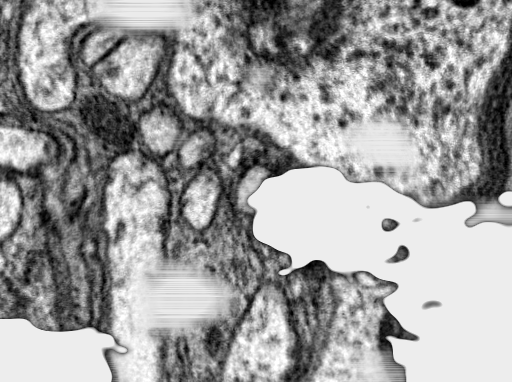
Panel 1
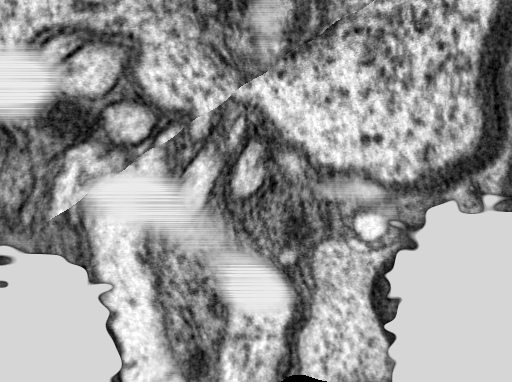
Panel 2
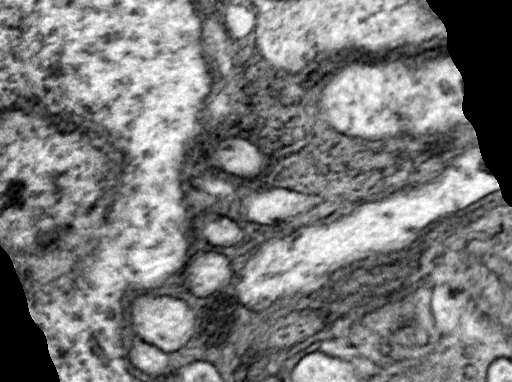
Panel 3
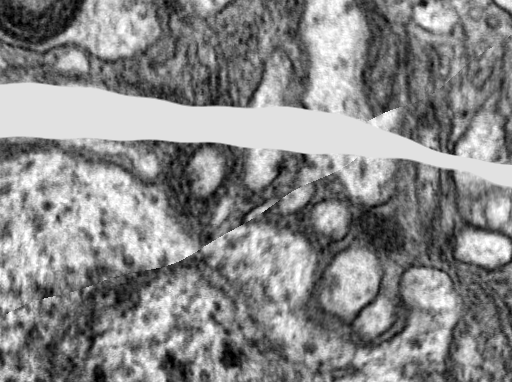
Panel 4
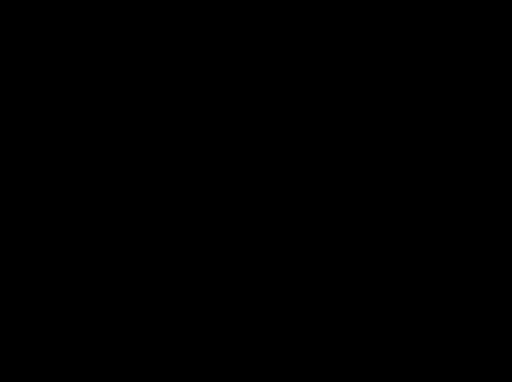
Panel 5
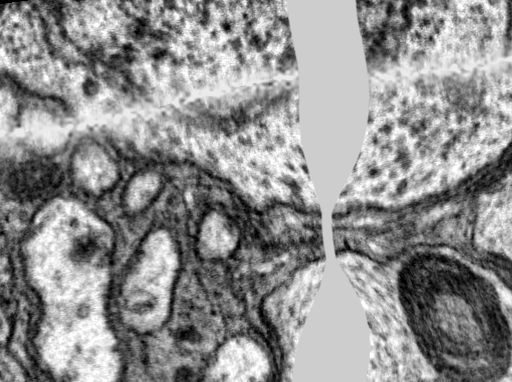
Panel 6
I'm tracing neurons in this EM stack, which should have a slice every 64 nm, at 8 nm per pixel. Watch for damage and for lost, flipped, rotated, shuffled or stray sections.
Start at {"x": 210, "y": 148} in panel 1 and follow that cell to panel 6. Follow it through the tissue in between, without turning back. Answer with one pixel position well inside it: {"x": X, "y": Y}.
{"x": 144, "y": 185}

